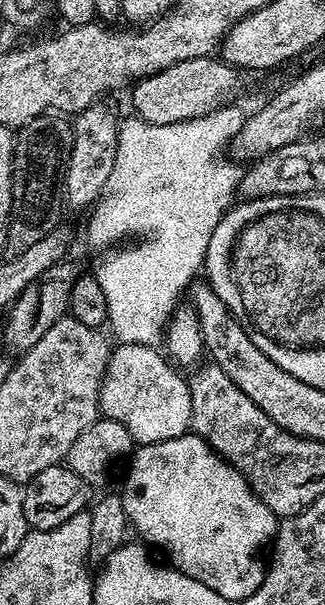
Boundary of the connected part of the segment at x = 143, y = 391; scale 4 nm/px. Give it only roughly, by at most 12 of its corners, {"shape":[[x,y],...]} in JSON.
{"shape":[[116,344],[99,392],[132,442],[191,429],[191,386],[156,346]]}

